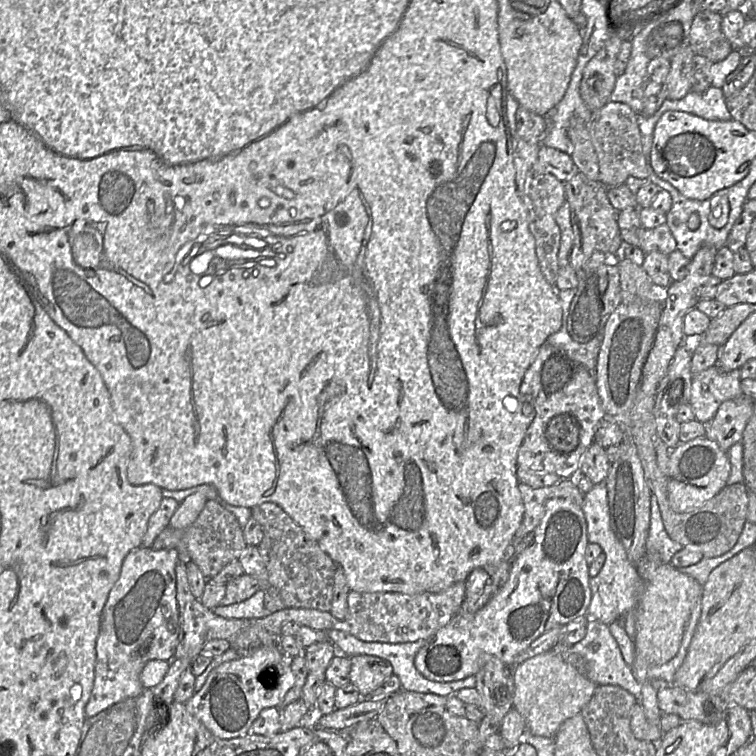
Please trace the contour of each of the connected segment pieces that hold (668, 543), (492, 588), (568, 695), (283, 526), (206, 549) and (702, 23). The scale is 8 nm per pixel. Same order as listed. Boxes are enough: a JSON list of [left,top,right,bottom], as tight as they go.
[[646,496,683,563],[462,569,498,613],[513,650,598,737],[251,502,336,611],[154,499,246,579],[689,12,734,63]]

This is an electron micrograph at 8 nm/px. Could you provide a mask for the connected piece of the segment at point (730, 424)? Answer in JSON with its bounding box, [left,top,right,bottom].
[705,396,754,452]

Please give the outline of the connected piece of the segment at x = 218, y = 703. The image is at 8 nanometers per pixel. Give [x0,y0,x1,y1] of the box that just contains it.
[184,646,294,740]

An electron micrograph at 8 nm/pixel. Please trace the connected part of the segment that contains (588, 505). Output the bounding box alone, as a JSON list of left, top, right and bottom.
[580,480,643,627]

